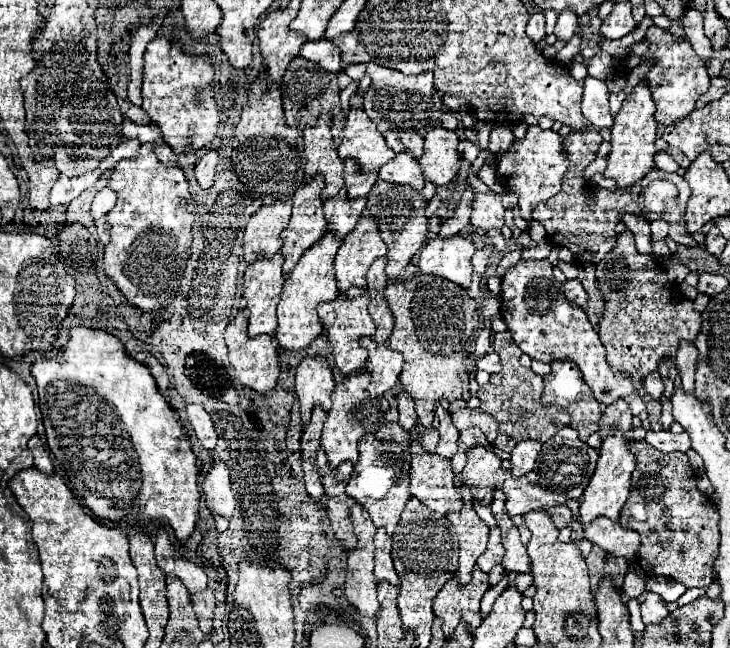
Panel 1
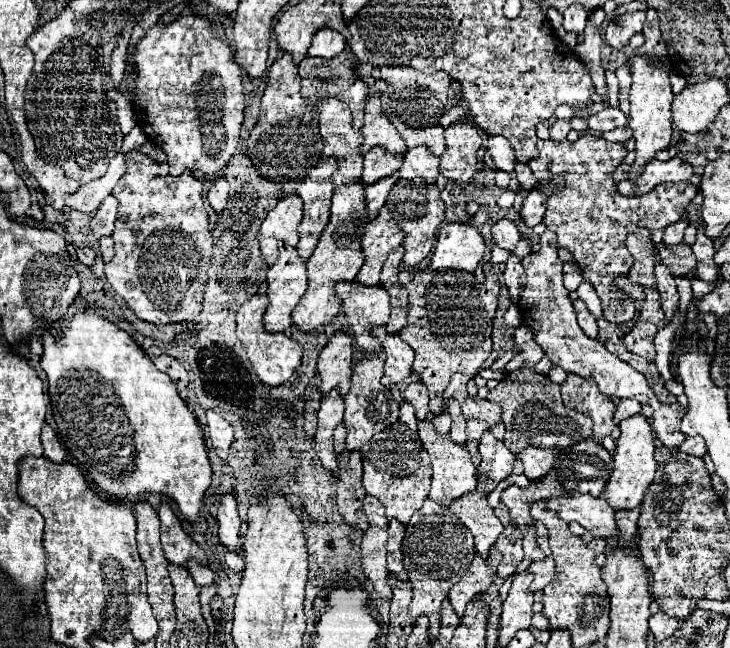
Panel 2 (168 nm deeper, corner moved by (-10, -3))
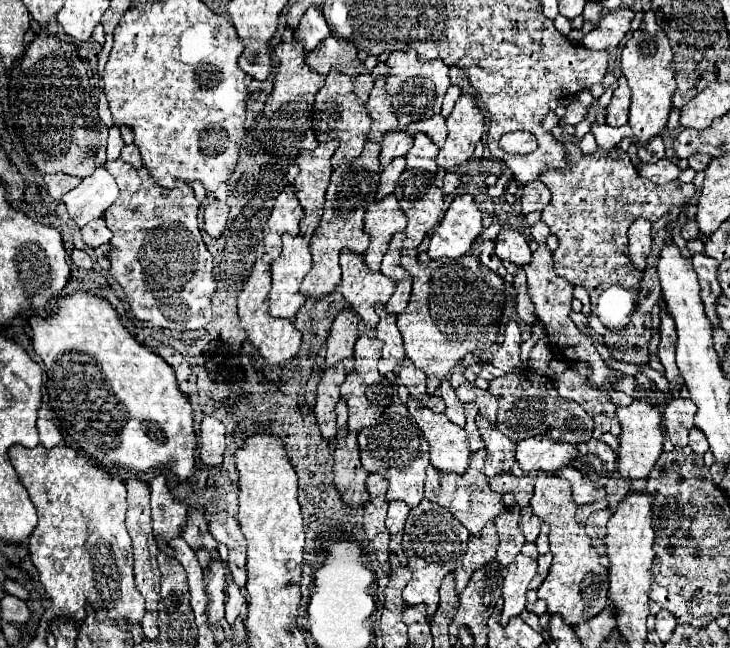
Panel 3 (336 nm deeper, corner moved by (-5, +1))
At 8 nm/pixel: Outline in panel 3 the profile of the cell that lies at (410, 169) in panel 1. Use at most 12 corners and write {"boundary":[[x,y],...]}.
{"boundary":[[417,133],[405,155],[407,169],[437,173],[437,145]]}

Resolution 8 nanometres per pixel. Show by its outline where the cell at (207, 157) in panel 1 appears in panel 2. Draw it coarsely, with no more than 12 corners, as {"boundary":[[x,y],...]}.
{"boundary":[[224,177],[212,181],[208,203],[223,212],[228,203],[230,186]]}

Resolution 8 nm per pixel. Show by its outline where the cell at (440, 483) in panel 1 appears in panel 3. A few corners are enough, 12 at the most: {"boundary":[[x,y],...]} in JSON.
{"boundary":[[421,403],[413,419],[425,435],[431,465],[443,473],[469,469],[463,427]]}

